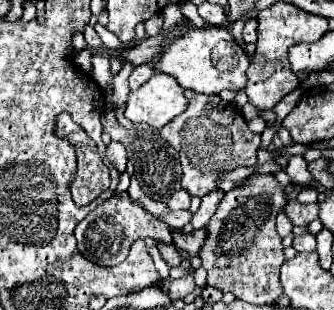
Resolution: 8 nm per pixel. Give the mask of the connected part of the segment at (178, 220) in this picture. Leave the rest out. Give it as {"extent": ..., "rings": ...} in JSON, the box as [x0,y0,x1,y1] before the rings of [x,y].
{"extent":[159,211,193,229],"rings":[[[171,211],[165,217],[159,217],[161,221],[165,221],[167,225],[171,225],[173,229],[183,229],[187,225],[187,221],[191,221],[193,213],[191,211]]]}

